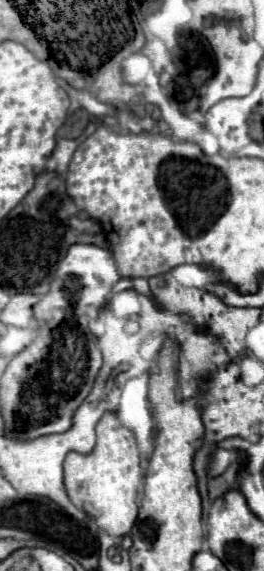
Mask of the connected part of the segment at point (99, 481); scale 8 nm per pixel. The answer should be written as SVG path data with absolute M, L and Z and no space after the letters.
M113 412L103 414L103 418L97 424L97 444L91 454L69 454L65 460L65 486L69 492L69 500L83 510L87 516L95 516L95 522L101 530L105 530L109 536L121 538L129 534L131 526L137 520L137 490L141 482L141 466L139 466L139 454L137 454L137 442L133 442L133 434L125 430L117 416Z

